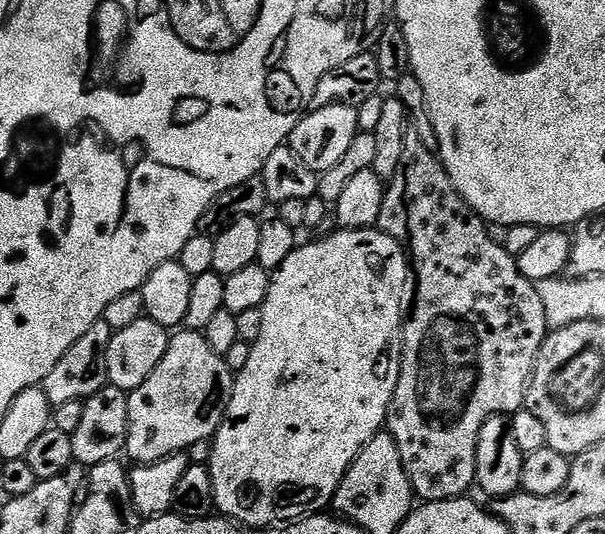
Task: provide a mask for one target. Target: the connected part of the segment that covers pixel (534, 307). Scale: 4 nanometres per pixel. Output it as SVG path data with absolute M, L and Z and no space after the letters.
M416 131L405 133L403 159L399 161L399 170L395 170L392 180L388 181L383 198L383 210L377 219L380 231L395 238L405 250L409 258L412 275L417 280L417 301L413 304L413 313L408 313L403 324L403 343L401 346L401 373L399 382L393 391L393 401L389 403L387 430L395 438L399 446L399 454L403 458L403 466L407 470L407 478L413 487L414 497L422 501L456 500L464 497L470 487L474 487L477 479L477 447L479 434L483 426L492 416L512 417L513 413L525 408L525 396L529 392L529 379L533 377L533 368L537 365L539 350L551 329L547 322L547 310L543 310L543 298L539 298L537 284L528 280L520 273L517 257L507 254L505 246L490 241L491 228L482 220L469 203L455 190L451 178L441 163L438 153L419 139Z

